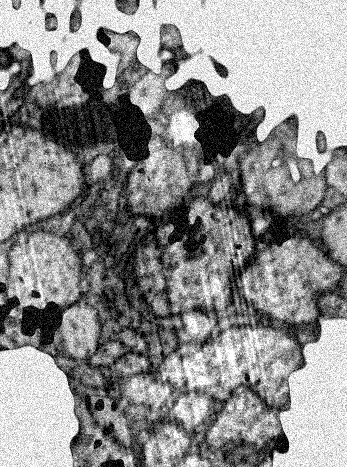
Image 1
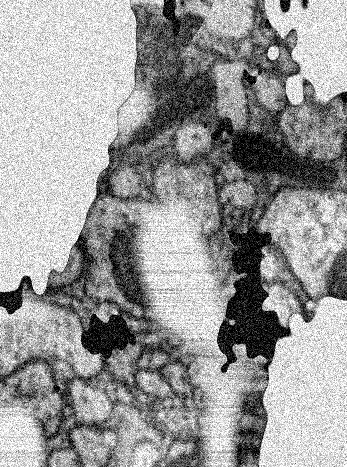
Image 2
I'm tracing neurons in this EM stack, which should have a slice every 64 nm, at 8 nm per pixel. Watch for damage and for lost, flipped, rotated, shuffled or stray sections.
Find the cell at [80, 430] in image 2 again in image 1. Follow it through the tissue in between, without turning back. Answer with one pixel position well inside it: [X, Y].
[169, 443]

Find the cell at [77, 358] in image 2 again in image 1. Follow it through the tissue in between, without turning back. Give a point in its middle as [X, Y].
[267, 361]

